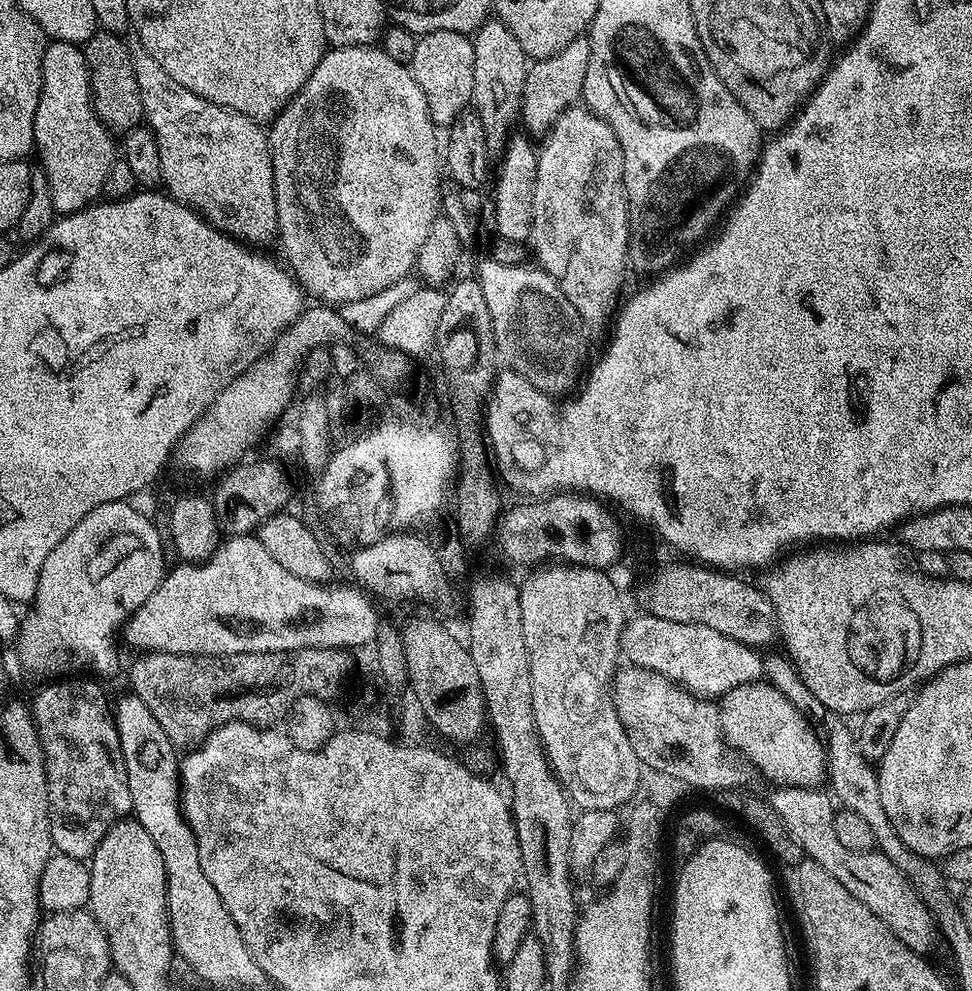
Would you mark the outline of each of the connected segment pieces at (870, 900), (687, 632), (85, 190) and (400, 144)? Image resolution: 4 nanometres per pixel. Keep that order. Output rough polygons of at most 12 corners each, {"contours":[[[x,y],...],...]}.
{"contours":[[[770,796],[803,855],[914,954],[940,942],[931,907],[880,851],[850,852],[833,797]],[[647,614],[620,629],[629,665],[705,698],[761,675],[710,626]],[[52,40],[32,142],[53,213],[83,212],[114,159],[79,44]],[[329,47],[270,128],[313,301],[409,279],[437,125],[383,47]]]}

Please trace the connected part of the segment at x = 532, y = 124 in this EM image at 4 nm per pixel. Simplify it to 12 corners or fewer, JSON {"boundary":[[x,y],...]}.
{"boundary":[[588,38],[529,67],[520,120],[537,138],[583,97]]}

